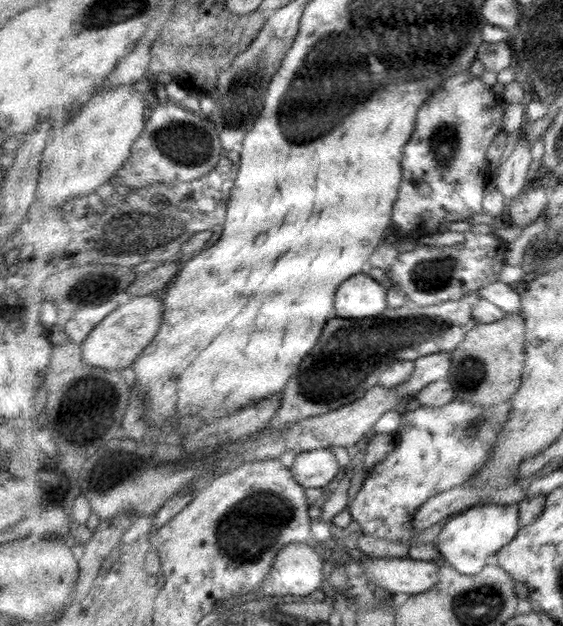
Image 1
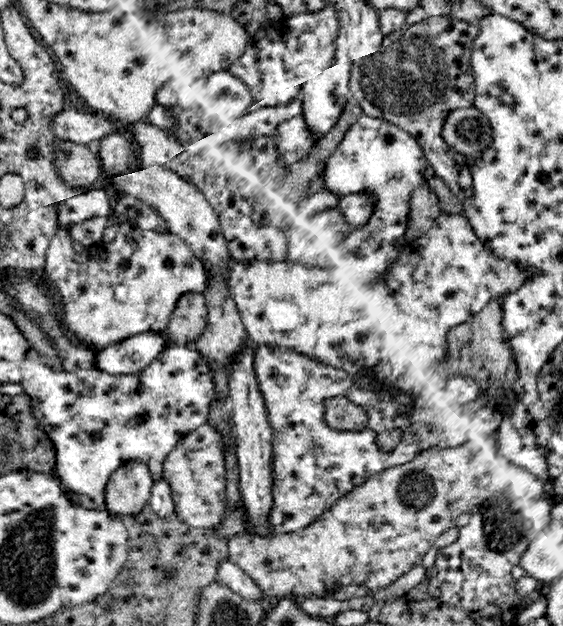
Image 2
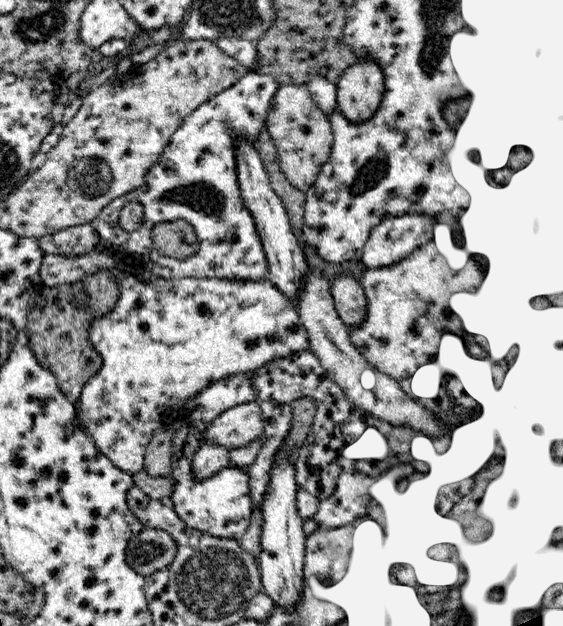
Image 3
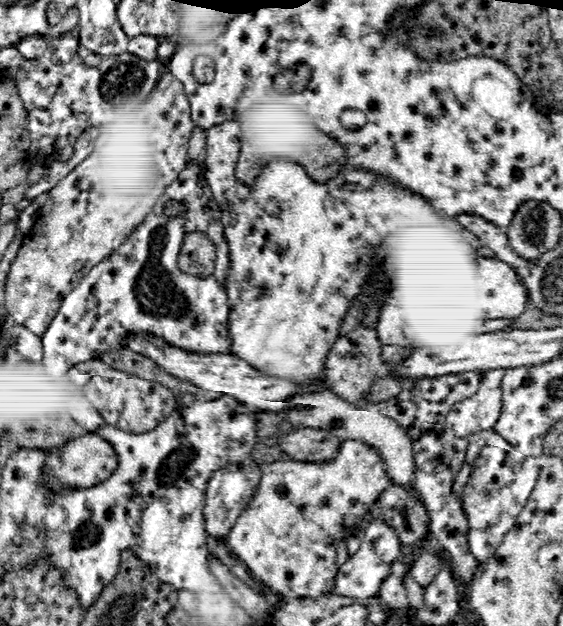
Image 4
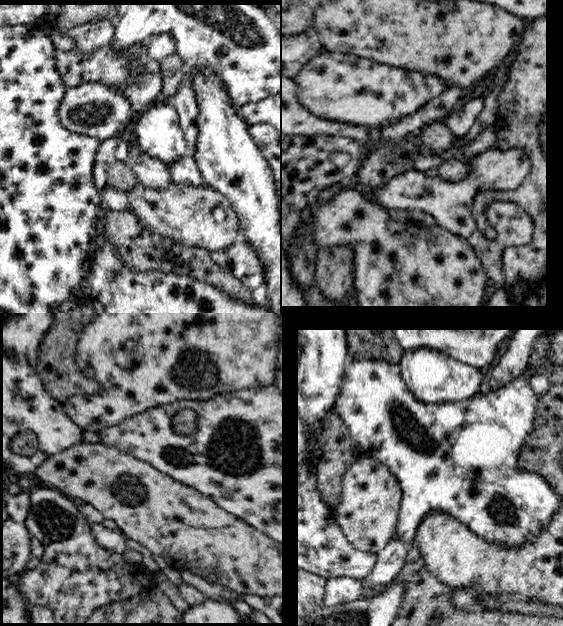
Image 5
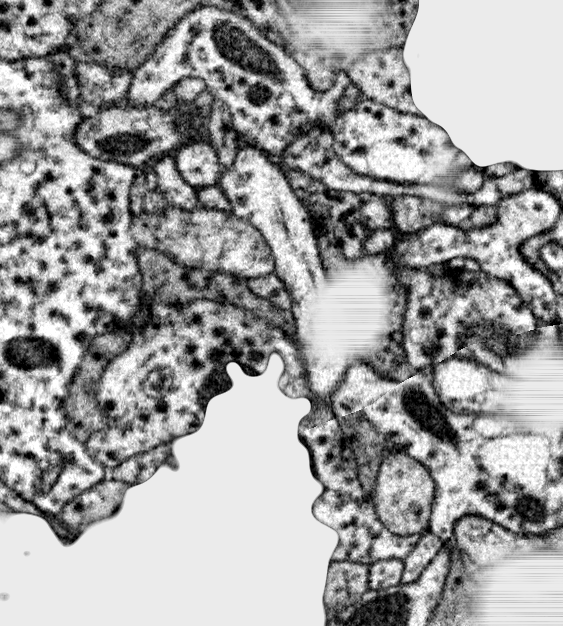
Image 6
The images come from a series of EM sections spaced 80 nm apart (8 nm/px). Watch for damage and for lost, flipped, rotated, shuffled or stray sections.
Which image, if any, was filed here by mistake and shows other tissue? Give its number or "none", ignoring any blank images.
1

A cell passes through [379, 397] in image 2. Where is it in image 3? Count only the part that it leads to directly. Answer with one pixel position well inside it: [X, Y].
[199, 179]

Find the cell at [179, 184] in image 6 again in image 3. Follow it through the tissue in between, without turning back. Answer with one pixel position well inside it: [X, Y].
[211, 458]

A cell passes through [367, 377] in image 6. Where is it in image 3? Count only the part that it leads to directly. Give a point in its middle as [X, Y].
[417, 22]

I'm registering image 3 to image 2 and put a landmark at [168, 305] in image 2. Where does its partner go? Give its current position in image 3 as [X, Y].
[371, 300]

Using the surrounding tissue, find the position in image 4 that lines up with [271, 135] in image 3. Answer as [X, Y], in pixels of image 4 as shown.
[102, 362]

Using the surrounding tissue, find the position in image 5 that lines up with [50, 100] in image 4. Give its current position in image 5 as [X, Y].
[85, 588]

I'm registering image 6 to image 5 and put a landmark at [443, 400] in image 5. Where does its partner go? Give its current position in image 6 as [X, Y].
[479, 407]

